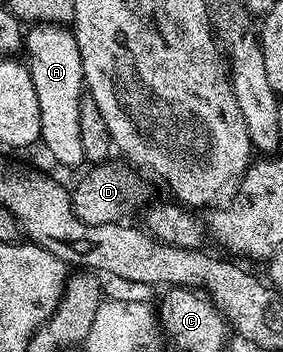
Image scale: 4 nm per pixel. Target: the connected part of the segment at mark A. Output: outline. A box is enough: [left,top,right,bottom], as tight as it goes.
[23,23,86,167]

